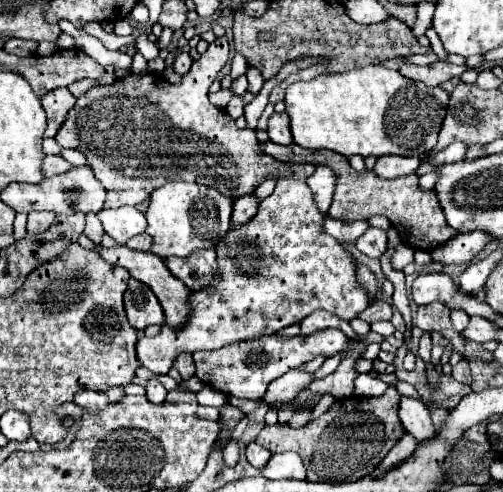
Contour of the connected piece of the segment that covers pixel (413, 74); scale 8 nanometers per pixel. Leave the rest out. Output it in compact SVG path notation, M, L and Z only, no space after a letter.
M438 60L434 64L428 64L428 66L416 66L416 64L402 64L400 66L400 74L410 78L410 80L420 80L428 86L440 86L442 82L454 78L454 76L460 76L462 72L468 70L466 66L454 66L450 62L444 62L444 60Z

